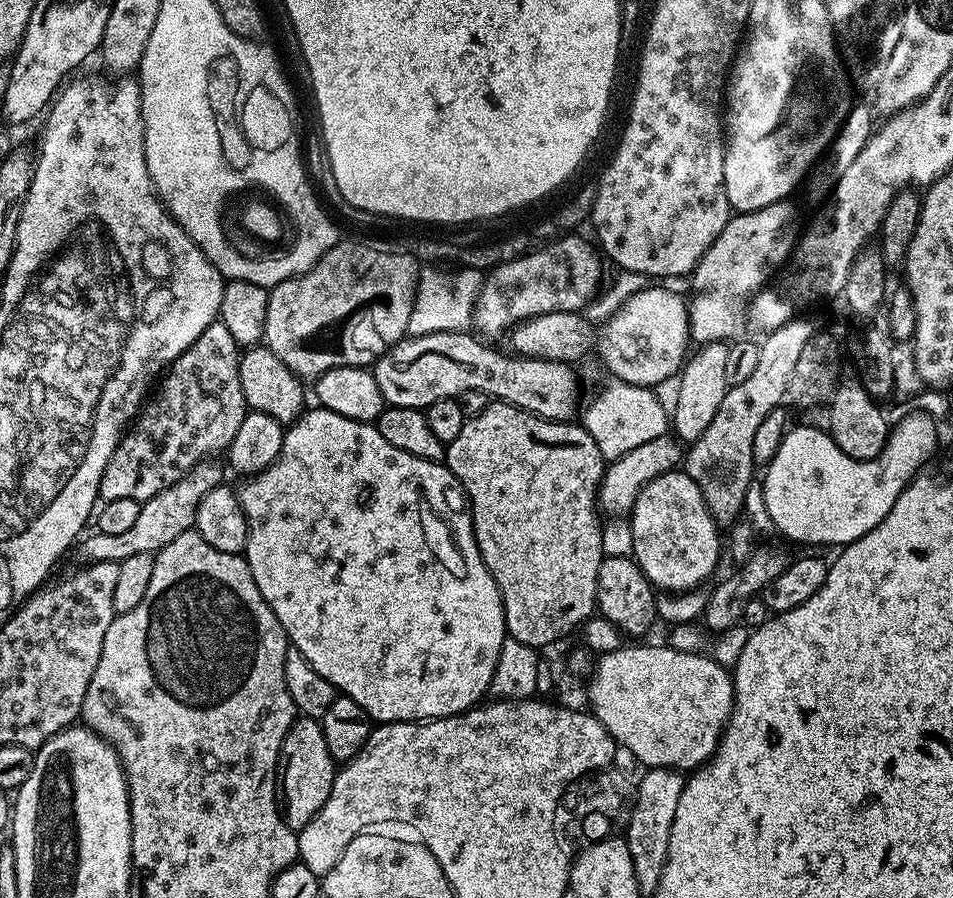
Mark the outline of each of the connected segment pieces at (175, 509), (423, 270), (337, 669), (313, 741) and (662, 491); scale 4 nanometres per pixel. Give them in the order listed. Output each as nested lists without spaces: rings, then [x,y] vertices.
[[[203,460],[196,464],[182,476],[171,487],[165,488],[150,499],[145,501],[141,507],[134,524],[123,531],[120,535],[106,535],[101,532],[91,533],[94,540],[104,540],[102,548],[104,552],[122,552],[122,559],[128,557],[130,554],[142,552],[156,552],[172,539],[178,533],[187,531],[193,520],[198,502],[210,490],[219,485],[224,476],[222,476],[221,468],[211,460]]]
[[[424,266],[419,269],[418,287],[406,327],[409,333],[420,337],[436,331],[467,329],[476,310],[476,297],[480,294],[482,276],[477,269],[456,266],[451,272],[448,268],[434,267],[438,266]]]
[[[323,406],[315,407],[309,407],[307,410],[301,412],[295,420],[291,421],[283,429],[280,452],[275,460],[268,467],[261,468],[255,474],[249,475],[245,479],[248,481],[241,488],[238,488],[240,506],[246,510],[246,521],[248,525],[248,535],[244,543],[242,555],[250,566],[250,574],[254,578],[254,582],[258,586],[262,598],[268,603],[270,610],[278,618],[280,627],[283,628],[285,637],[290,641],[291,647],[297,648],[302,654],[302,658],[306,658],[306,662],[310,662],[310,666],[314,666],[314,670],[318,670],[318,674],[322,674],[322,678],[326,678],[326,682],[330,682],[337,693],[349,696],[364,711],[365,716],[381,724],[394,724],[397,722],[437,720],[440,716],[454,716],[466,712],[483,697],[480,695],[484,691],[486,693],[489,691],[492,675],[496,673],[496,665],[500,662],[500,647],[505,642],[506,629],[504,626],[504,607],[502,606],[500,591],[490,574],[490,570],[486,570],[486,566],[482,562],[480,551],[476,545],[476,536],[472,532],[472,514],[468,507],[468,501],[465,499],[464,487],[458,483],[455,474],[448,469],[447,463],[418,458],[414,454],[410,454],[406,450],[402,450],[398,446],[386,442],[386,438],[382,438],[380,429],[375,423],[367,420],[346,418],[342,414],[338,414],[334,410]]]
[[[301,715],[299,719],[293,719],[284,733],[284,743],[280,745],[282,771],[278,776],[282,789],[282,815],[293,830],[304,828],[310,817],[324,804],[334,775],[334,761],[328,753],[320,720],[306,715]]]
[[[673,470],[648,483],[634,502],[630,523],[633,532],[631,555],[653,589],[661,588],[660,592],[664,594],[691,592],[692,589],[699,589],[708,575],[711,577],[715,573],[722,551],[721,529],[702,498],[702,490],[698,490],[694,478],[690,478],[687,472]]]

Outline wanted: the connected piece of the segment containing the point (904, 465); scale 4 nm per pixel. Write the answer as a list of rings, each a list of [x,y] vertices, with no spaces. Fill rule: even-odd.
[[[801,425],[785,434],[766,476],[762,478],[769,521],[796,542],[845,547],[860,540],[885,520],[901,491],[908,487],[922,467],[912,464],[912,460],[896,460],[896,456],[888,452],[888,443],[874,459],[853,461],[838,447],[829,431],[817,425]]]

